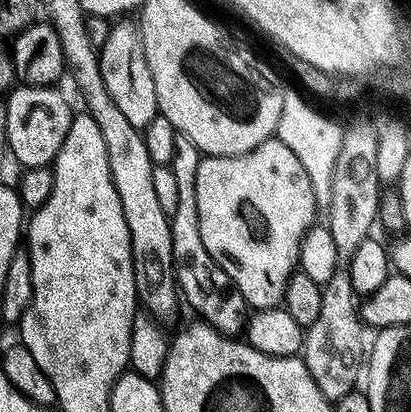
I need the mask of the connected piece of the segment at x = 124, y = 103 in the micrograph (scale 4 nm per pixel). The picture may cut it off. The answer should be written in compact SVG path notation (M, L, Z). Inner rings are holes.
M119 18L110 25L108 38L98 49L101 76L105 78L105 86L109 90L109 98L117 102L121 114L133 122L140 130L146 128L153 118L159 115L157 102L157 86L153 86L151 64L147 60L147 41L143 39L143 30L131 18Z

